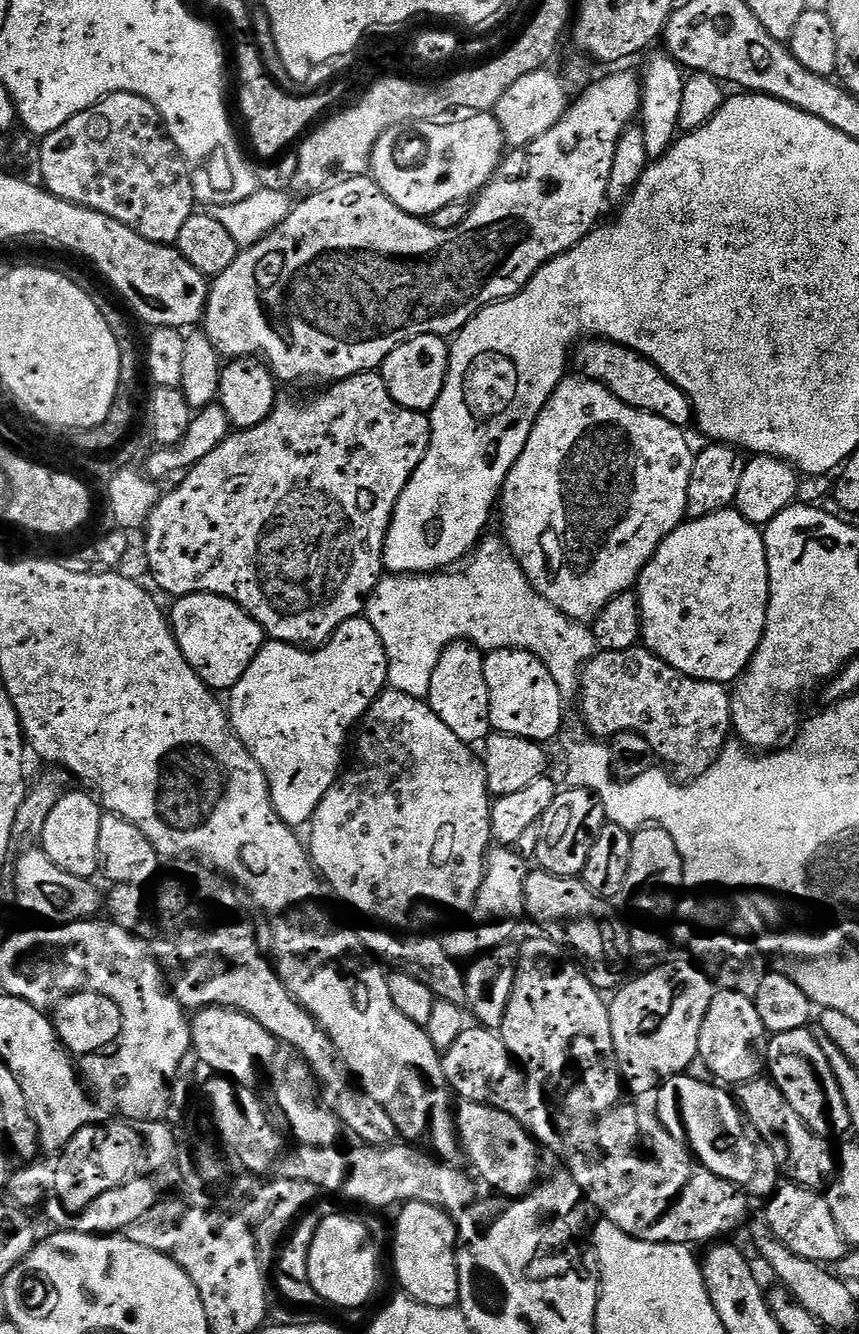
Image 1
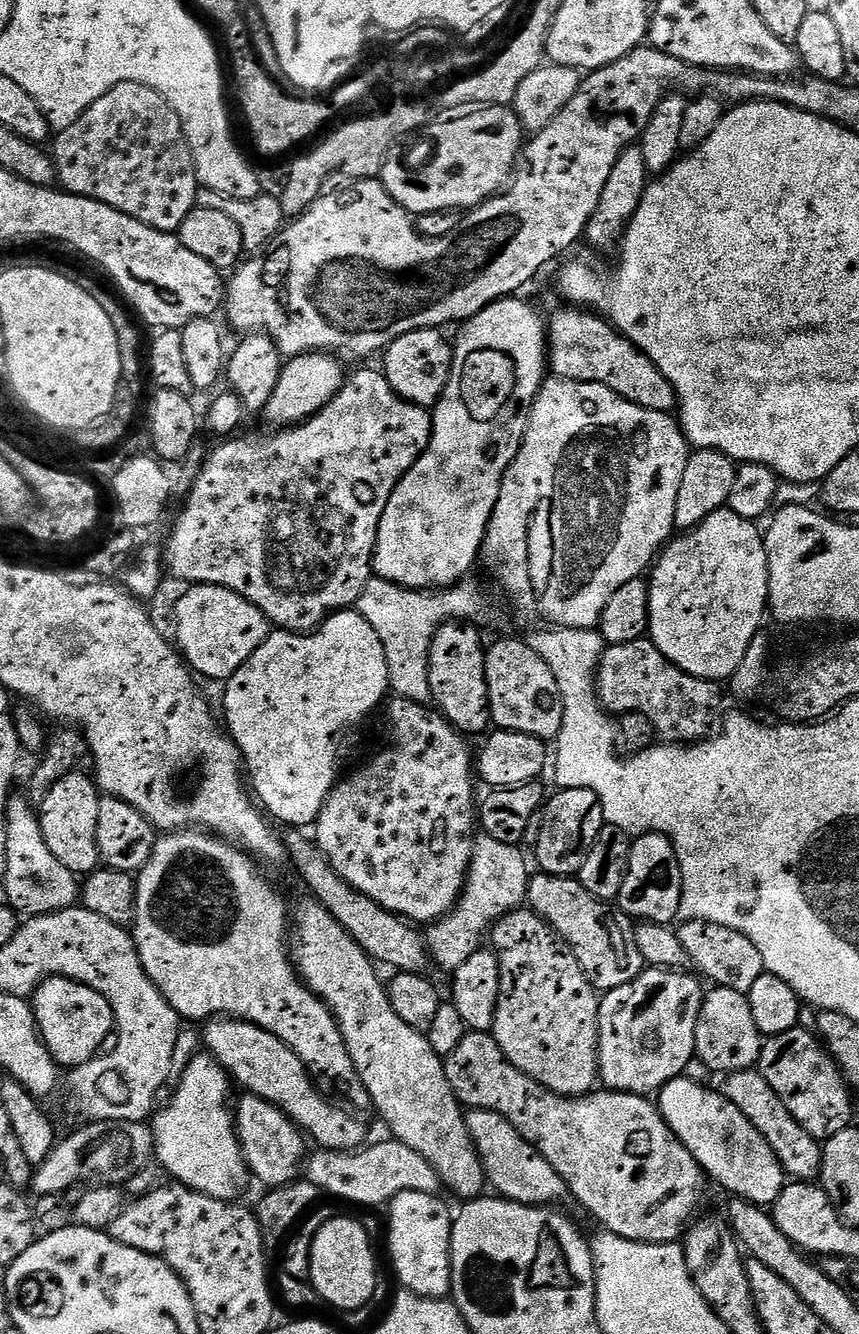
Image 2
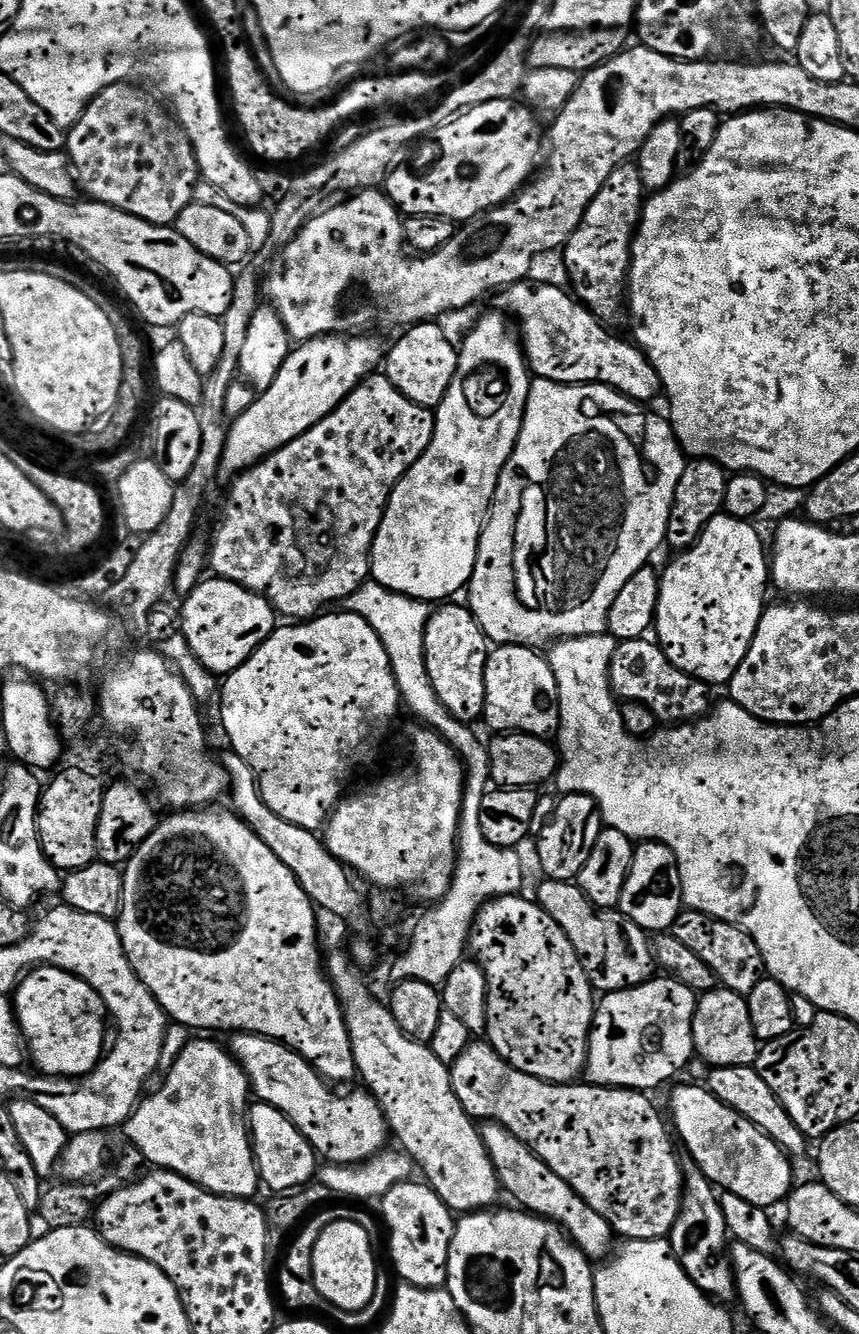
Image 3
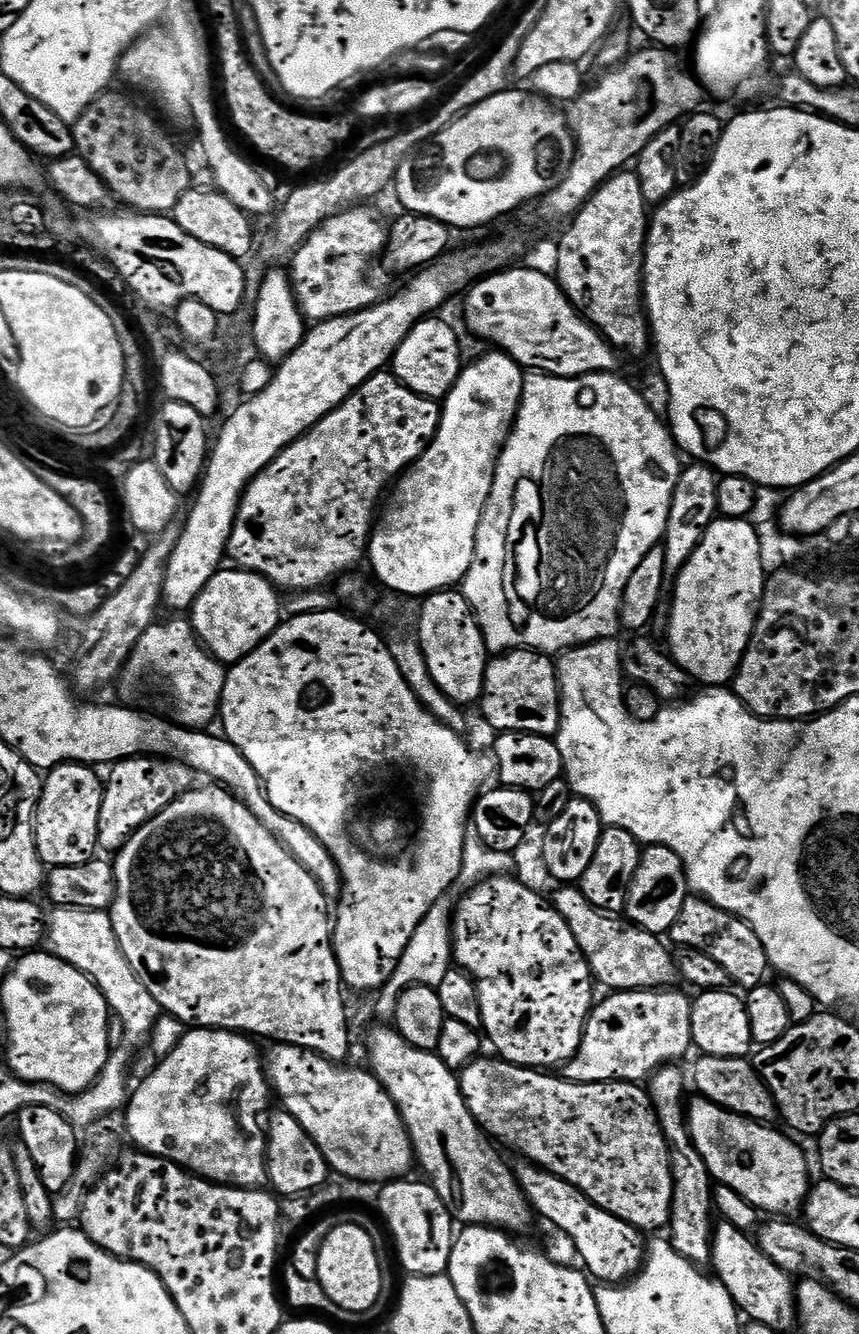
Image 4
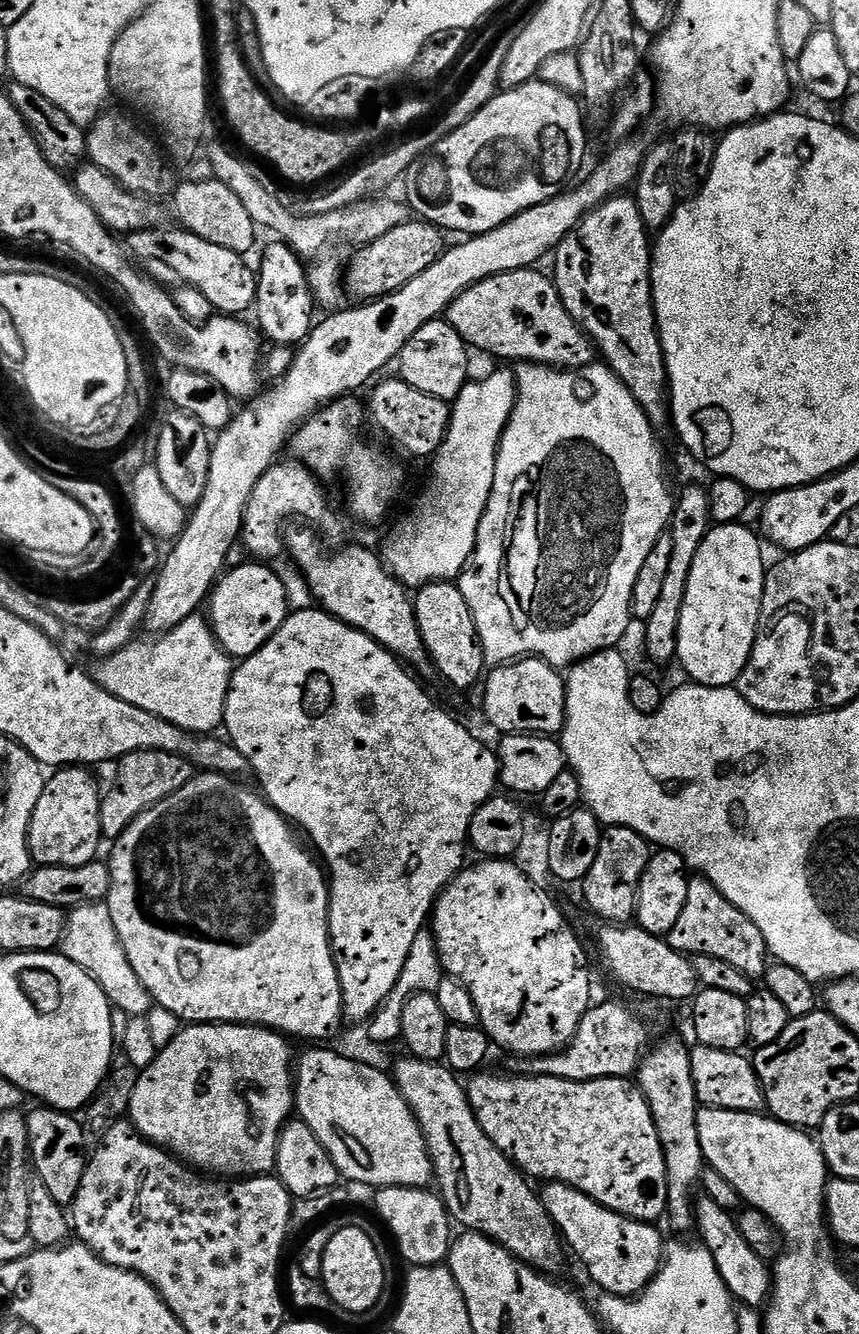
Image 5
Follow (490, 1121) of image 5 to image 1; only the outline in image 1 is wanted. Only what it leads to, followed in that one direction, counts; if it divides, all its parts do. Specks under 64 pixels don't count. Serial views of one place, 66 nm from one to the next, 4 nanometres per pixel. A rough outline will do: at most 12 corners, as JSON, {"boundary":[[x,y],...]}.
{"boundary":[[493,1029],[442,1059],[461,1101],[510,1114],[635,1240],[707,1245],[749,1197],[649,1109],[621,1102],[571,1148]]}

